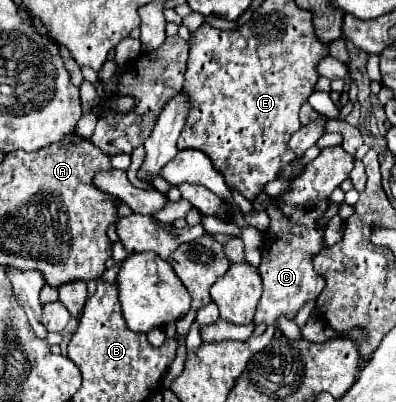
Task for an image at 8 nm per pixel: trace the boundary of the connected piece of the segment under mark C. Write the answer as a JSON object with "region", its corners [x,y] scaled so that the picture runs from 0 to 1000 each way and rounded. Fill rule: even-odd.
{"region":[[[864,361],[813,371],[808,386],[773,410],[773,425],[732,450],[732,470],[722,480],[682,490],[682,510],[672,515],[682,565],[667,585],[662,654],[652,664],[667,699],[667,729],[641,784],[641,808],[667,803],[677,813],[697,813],[707,789],[742,794],[773,754],[798,749],[808,724],[818,724],[818,694],[783,664],[783,634],[823,619],[823,565],[808,565],[803,545],[828,525],[828,490],[884,440],[889,415],[894,391],[879,386]]]}

